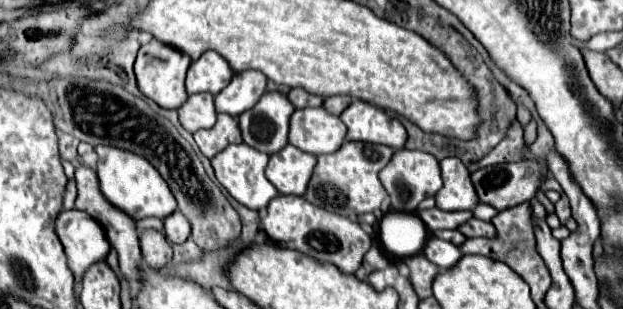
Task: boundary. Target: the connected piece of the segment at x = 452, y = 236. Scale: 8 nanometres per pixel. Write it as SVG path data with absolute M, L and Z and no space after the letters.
M455 229L455 231L435 231L433 233L435 237L439 237L439 239L445 239L445 241L449 241L449 243L455 243L457 247L461 247L461 243L465 241L465 237Z

